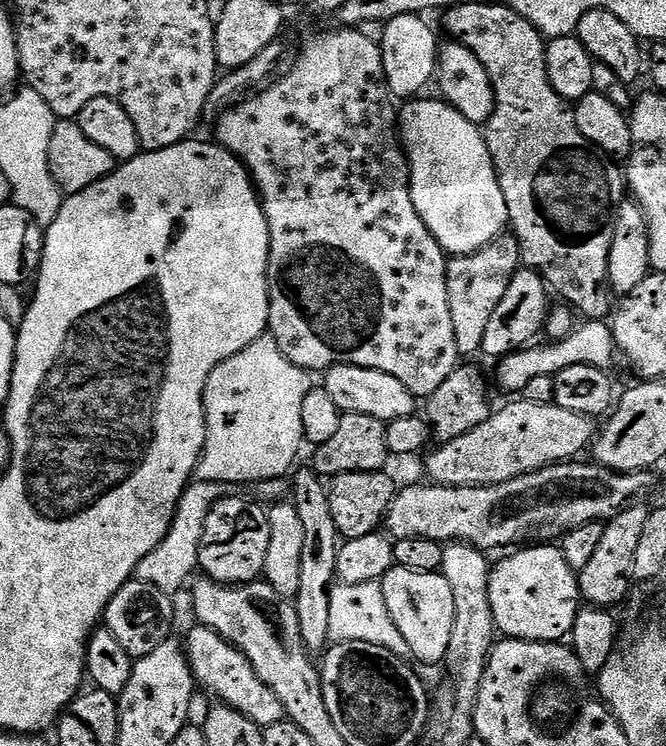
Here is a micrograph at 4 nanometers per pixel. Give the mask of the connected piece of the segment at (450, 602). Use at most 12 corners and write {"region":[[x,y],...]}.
{"region":[[393,567],[386,610],[412,656],[445,659],[454,593],[439,572]]}

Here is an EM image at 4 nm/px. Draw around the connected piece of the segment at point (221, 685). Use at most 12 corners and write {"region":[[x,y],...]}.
{"region":[[197,623],[183,641],[192,677],[262,730],[278,694],[229,640]]}

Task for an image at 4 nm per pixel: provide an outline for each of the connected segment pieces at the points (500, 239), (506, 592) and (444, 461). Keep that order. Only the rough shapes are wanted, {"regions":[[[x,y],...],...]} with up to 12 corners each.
{"regions":[[[497,236],[449,259],[454,342],[480,352],[486,325],[521,266],[520,244]],[[524,546],[490,574],[509,640],[563,641],[582,607],[563,551]],[[523,398],[429,451],[427,479],[485,488],[571,461],[593,417]]]}

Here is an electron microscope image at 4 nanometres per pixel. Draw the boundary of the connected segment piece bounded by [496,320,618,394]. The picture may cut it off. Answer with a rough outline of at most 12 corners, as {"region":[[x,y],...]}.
{"region":[[608,320],[503,357],[496,380],[512,394],[569,366],[611,369]]}

